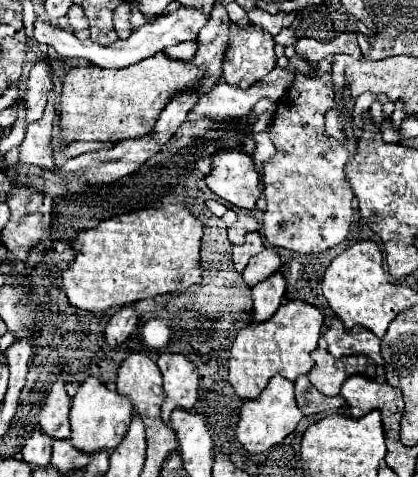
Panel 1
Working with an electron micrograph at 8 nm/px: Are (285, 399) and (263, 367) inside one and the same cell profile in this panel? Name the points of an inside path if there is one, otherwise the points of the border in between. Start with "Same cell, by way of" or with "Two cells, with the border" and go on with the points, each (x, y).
Two cells, with the border (243, 401), (256, 399), (275, 375), (282, 375), (284, 378), (294, 382)

